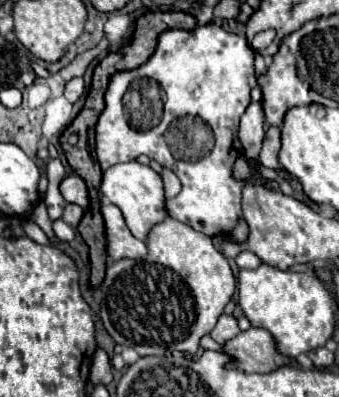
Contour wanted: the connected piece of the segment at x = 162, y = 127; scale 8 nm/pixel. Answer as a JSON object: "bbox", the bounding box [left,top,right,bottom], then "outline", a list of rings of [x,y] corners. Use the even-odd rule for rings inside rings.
{"bbox":[96,24,256,236],"outline":[[[216,24],[198,26],[192,32],[164,30],[158,36],[154,54],[146,64],[142,64],[142,68],[118,74],[128,74],[130,88],[116,88],[114,82],[110,88],[106,88],[106,106],[96,124],[96,154],[102,170],[108,170],[110,166],[120,162],[136,160],[140,154],[156,160],[160,166],[170,168],[182,182],[180,194],[166,202],[168,216],[188,224],[190,228],[206,236],[226,236],[236,226],[236,220],[240,216],[242,182],[232,178],[232,162],[240,154],[240,142],[236,136],[238,122],[242,112],[250,104],[250,90],[252,86],[256,86],[254,50],[250,48],[250,44],[246,44],[244,36],[226,32]]]}

